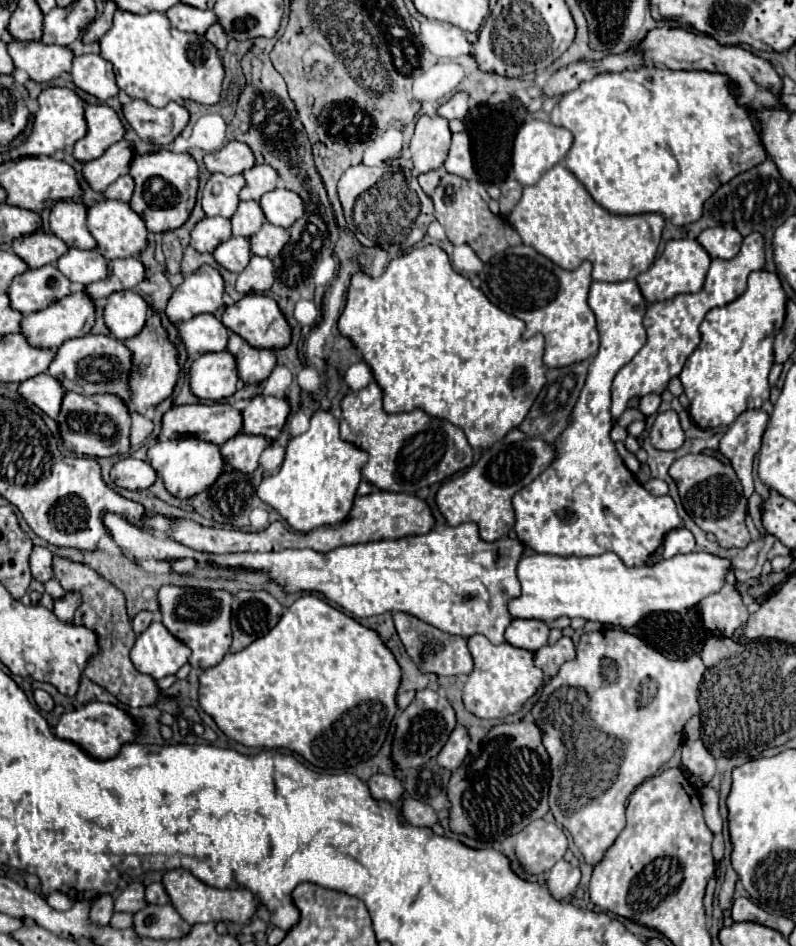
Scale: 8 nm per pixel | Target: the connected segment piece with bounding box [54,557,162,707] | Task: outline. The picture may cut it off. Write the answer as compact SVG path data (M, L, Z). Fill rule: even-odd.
M54 557L54 573L66 591L80 595L80 605L76 609L72 623L88 627L98 637L98 653L88 659L84 675L90 681L108 689L124 705L146 707L146 705L152 705L154 701L160 701L162 695L156 687L156 681L148 675L138 673L130 661L130 649L134 645L134 631L132 631L132 623L126 615L124 595L118 589L114 589L114 585L110 585L110 581L106 581L102 575L98 575L90 567L72 563L62 557Z

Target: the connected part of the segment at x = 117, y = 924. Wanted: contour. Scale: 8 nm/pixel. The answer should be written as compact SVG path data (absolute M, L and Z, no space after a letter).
M114 913L110 919L110 927L114 927L114 929L132 927L132 915L130 913Z

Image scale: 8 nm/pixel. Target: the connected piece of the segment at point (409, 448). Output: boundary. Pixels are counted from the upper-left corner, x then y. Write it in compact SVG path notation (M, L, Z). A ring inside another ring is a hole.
M376 381L360 391L348 391L340 401L340 409L340 437L368 453L362 479L382 491L414 495L418 489L440 483L472 463L472 447L462 429L446 419L430 417L422 409L396 415L386 413L382 409L382 391ZM460 453L464 455L462 461L458 459Z

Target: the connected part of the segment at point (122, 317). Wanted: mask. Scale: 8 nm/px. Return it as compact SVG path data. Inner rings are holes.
M118 291L108 297L104 307L104 323L118 339L134 337L142 331L146 323L148 305L142 295L132 291Z

